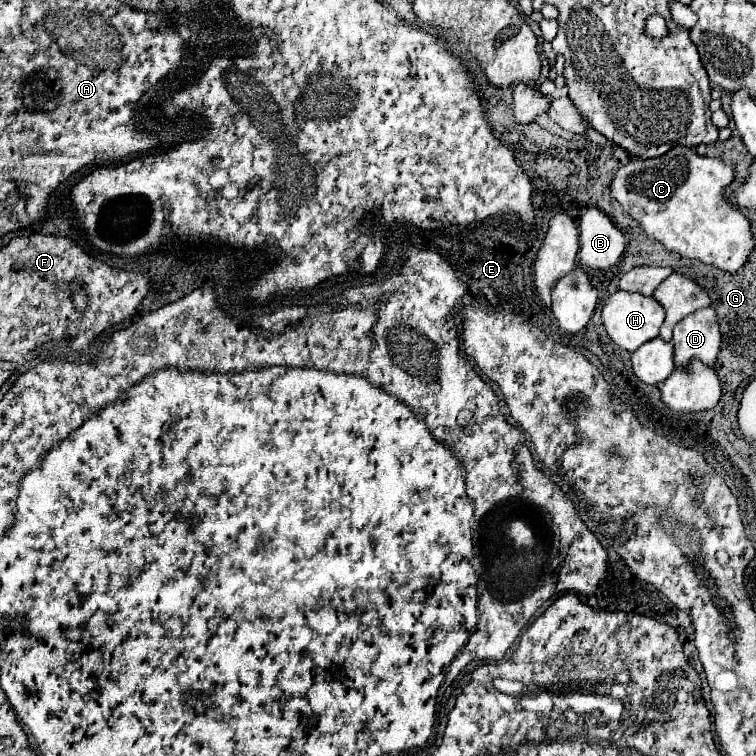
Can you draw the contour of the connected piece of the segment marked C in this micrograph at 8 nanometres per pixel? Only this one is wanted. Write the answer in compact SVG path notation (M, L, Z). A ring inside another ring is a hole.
M676 146L670 152L666 152L660 158L632 158L630 164L618 168L614 174L614 180L610 182L610 194L620 202L620 206L644 228L648 236L662 242L666 250L678 252L686 258L696 258L704 264L714 264L720 270L736 272L748 258L754 240L750 234L748 218L730 206L730 202L724 198L724 188L734 178L734 166L724 164L718 158L706 158L698 156L692 148Z

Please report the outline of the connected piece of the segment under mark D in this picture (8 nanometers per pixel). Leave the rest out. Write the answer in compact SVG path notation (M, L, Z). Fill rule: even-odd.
M702 308L680 320L674 328L672 342L676 368L688 368L692 360L700 360L712 368L720 350L720 330L714 308Z

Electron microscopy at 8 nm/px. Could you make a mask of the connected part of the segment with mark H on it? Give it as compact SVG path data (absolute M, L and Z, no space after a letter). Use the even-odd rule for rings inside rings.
M618 290L606 300L602 308L602 324L606 326L608 336L614 340L614 344L618 344L622 350L628 352L634 352L648 340L654 340L658 336L662 322L664 322L664 308L654 298L646 298L636 292Z

